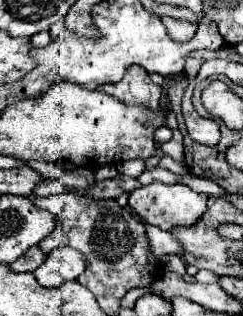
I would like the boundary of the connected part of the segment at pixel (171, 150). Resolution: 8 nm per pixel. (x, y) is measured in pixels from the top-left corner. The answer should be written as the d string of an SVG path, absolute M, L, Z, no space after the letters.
M174 129L172 131L172 139L168 143L164 143L160 149L162 149L162 153L166 153L172 159L176 159L176 161L182 163L184 161L184 153L182 153L182 133L178 129Z

